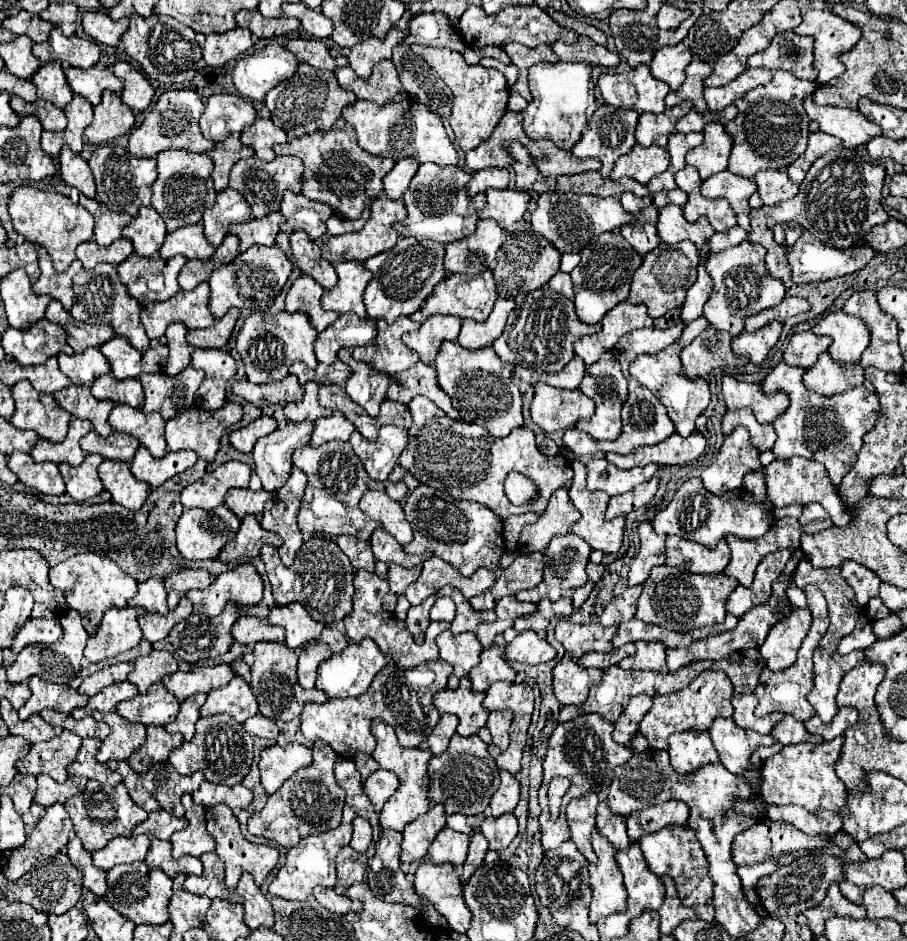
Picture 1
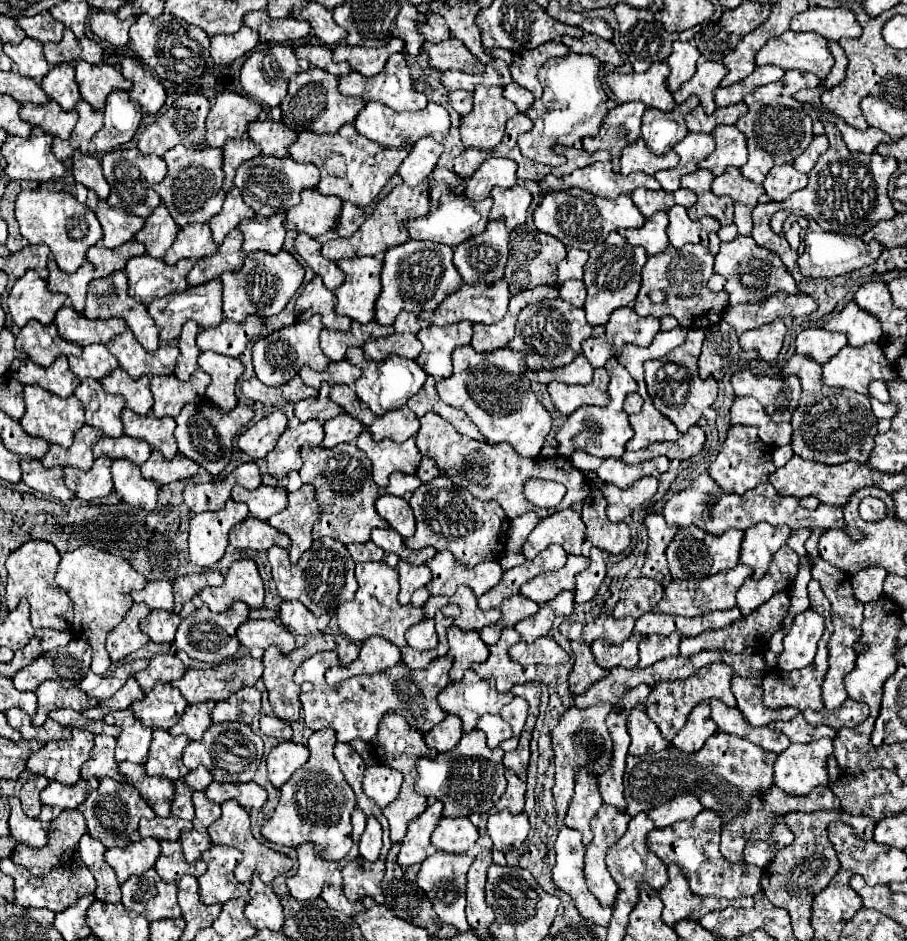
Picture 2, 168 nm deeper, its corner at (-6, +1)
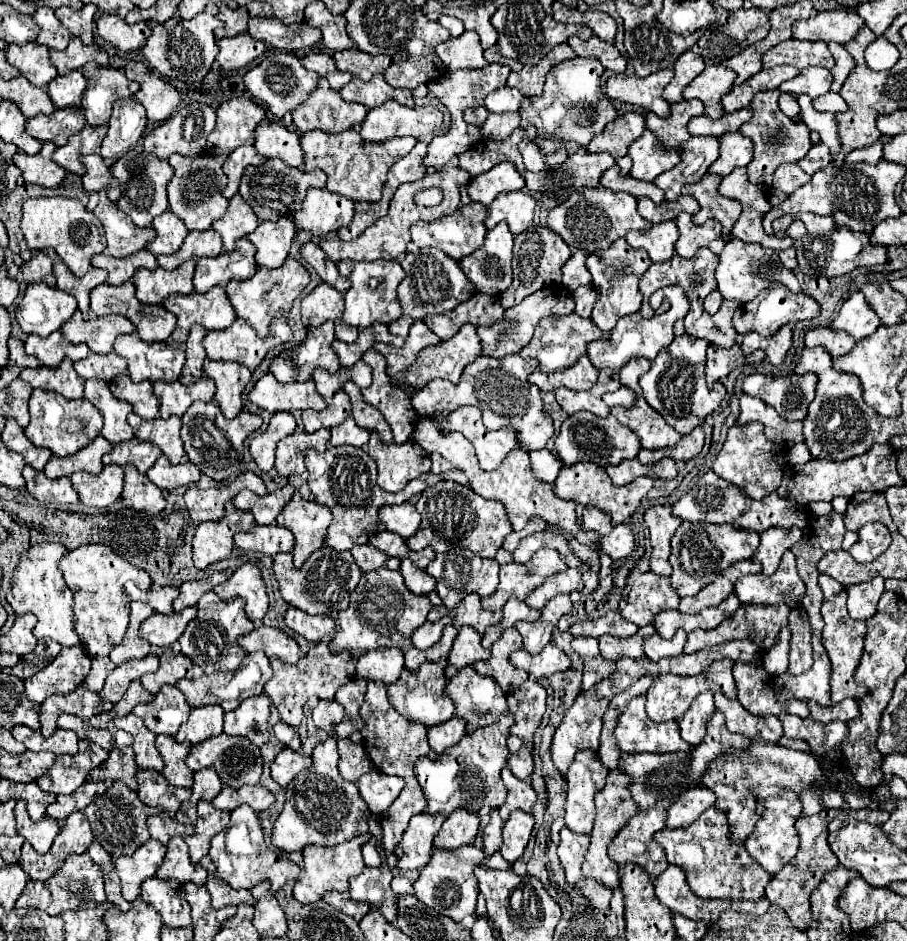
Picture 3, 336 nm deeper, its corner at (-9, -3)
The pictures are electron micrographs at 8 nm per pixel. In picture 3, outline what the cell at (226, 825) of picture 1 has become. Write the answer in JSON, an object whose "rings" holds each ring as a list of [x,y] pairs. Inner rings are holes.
{"rings":[[[240,805],[230,813],[228,829],[224,829],[212,839],[210,857],[218,869],[218,875],[234,889],[252,889],[260,881],[268,879],[272,883],[272,889],[278,891],[288,879],[296,879],[300,875],[300,867],[296,863],[272,851],[264,843],[258,815],[248,805]]]}

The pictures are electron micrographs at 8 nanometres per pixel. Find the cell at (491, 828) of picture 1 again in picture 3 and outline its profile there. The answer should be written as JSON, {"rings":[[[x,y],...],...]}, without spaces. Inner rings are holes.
{"rings":[[[514,811],[510,813],[510,819],[504,823],[504,833],[502,833],[502,845],[500,845],[500,855],[508,861],[514,863],[522,857],[524,847],[530,839],[530,831],[534,827],[534,817],[530,813]]]}

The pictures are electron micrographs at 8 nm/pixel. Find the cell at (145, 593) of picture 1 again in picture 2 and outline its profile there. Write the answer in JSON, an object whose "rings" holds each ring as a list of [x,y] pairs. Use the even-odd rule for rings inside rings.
{"rings":[[[149,581],[140,591],[132,591],[131,596],[136,603],[145,603],[151,609],[173,609],[173,591],[171,581]]]}

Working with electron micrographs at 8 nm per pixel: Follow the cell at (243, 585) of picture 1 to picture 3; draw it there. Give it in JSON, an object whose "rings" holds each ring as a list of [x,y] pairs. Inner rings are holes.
{"rings":[[[244,563],[242,567],[238,567],[230,575],[230,579],[218,585],[214,591],[220,599],[242,597],[246,601],[246,615],[250,617],[252,623],[260,623],[260,619],[268,611],[266,587],[264,587],[260,569],[254,563]]]}

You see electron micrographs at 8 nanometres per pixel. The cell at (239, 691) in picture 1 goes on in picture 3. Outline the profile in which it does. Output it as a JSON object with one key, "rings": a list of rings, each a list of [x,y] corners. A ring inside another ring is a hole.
{"rings":[[[266,695],[246,699],[242,701],[242,705],[238,705],[238,709],[224,715],[224,733],[248,737],[254,745],[262,747],[264,743],[268,743],[270,737],[268,715],[270,699]]]}

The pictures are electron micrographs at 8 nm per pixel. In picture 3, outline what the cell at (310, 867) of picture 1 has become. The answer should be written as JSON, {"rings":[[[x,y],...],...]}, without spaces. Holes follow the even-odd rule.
{"rings":[[[364,833],[348,843],[342,843],[342,845],[336,845],[334,849],[320,849],[320,847],[306,847],[302,851],[304,855],[304,873],[302,877],[296,881],[294,885],[294,897],[300,901],[300,903],[316,903],[324,897],[326,891],[348,891],[348,879],[362,873],[364,869],[364,859],[362,859],[362,845],[370,839],[372,835],[370,833]]]}

